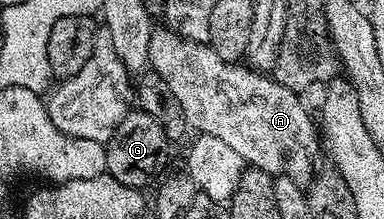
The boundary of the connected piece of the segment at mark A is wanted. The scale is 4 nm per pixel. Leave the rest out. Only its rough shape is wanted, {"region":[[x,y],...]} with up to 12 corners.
{"region":[[159,26],[148,67],[198,135],[299,185],[320,133],[299,92]]}

